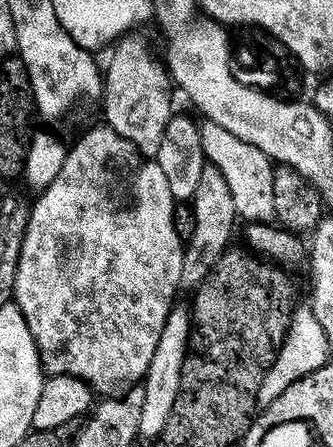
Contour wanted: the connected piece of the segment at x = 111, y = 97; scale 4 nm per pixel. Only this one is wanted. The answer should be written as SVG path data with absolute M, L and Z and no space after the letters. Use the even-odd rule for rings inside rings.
M129 32L119 39L111 47L112 59L102 70L102 103L104 102L103 121L118 136L130 140L137 150L145 156L154 156L158 152L159 145L162 144L163 133L166 132L167 122L174 115L172 109L172 94L168 91L170 87L170 75L163 65L160 66L154 59L148 55L148 50L144 47L142 39L136 35L136 32Z

